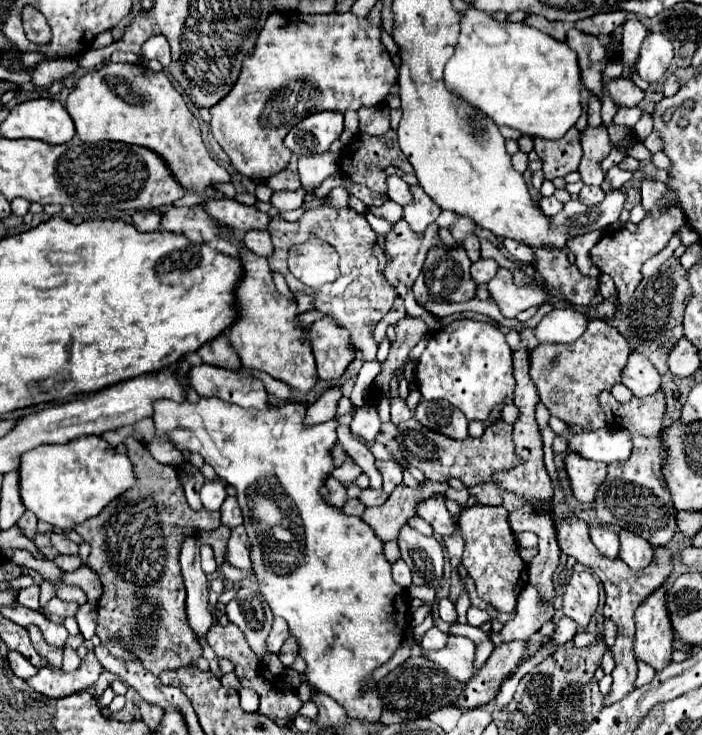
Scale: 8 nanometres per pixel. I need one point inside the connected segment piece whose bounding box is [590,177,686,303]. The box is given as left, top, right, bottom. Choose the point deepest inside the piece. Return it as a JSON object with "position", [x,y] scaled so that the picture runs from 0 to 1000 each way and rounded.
{"position":[883,346]}

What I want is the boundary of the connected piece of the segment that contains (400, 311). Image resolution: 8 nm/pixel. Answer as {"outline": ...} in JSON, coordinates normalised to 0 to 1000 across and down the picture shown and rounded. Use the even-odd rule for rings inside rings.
{"outline":[[[573,298],[573,301],[567,301],[567,303],[561,306],[561,312],[550,320],[550,341],[556,344],[556,355],[553,355],[553,361],[550,361],[547,377],[550,377],[553,385],[564,393],[564,405],[556,420],[556,426],[553,426],[553,429],[541,437],[541,442],[536,442],[536,448],[533,448],[533,459],[536,459],[538,467],[547,461],[550,448],[553,448],[556,442],[567,439],[567,437],[578,429],[575,416],[578,399],[581,399],[581,393],[590,388],[590,382],[593,382],[593,377],[595,377],[595,371],[598,371],[598,366],[601,366],[601,361],[604,361],[607,341],[610,341],[615,333],[621,333],[621,317],[624,317],[624,306],[613,306],[607,314],[593,317],[593,314],[587,314],[584,306]]]}

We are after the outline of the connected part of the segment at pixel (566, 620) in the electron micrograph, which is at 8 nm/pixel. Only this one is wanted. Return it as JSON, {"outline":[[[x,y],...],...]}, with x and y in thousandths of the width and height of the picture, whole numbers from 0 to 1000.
{"outline":[[[801,839],[801,842],[795,845],[795,850],[792,850],[789,872],[792,872],[795,878],[801,878],[801,875],[806,875],[806,872],[815,872],[818,864],[821,864],[821,859],[823,859],[823,850],[821,850],[812,839]]]}

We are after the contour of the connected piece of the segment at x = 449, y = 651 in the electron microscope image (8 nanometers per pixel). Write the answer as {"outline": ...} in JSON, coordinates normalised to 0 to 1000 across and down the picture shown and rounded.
{"outline":[[[641,864],[632,883],[604,888],[604,894],[615,897],[627,907],[632,907],[644,921],[664,929],[667,921],[675,921],[675,888],[678,878],[670,869]]]}

